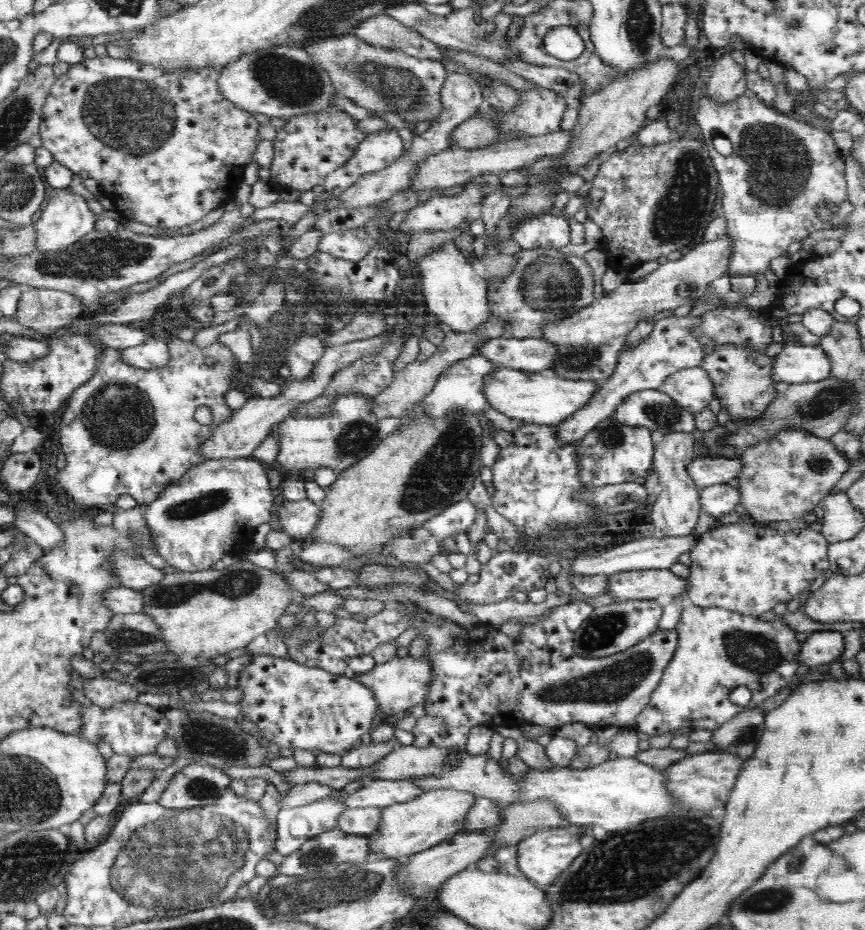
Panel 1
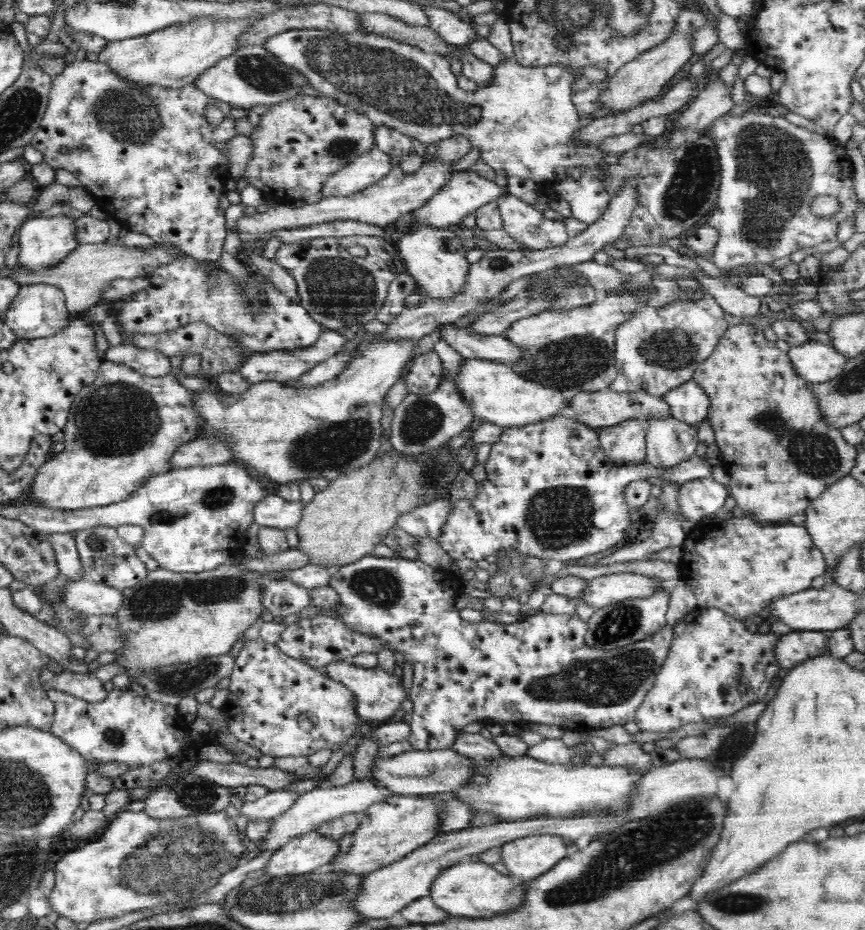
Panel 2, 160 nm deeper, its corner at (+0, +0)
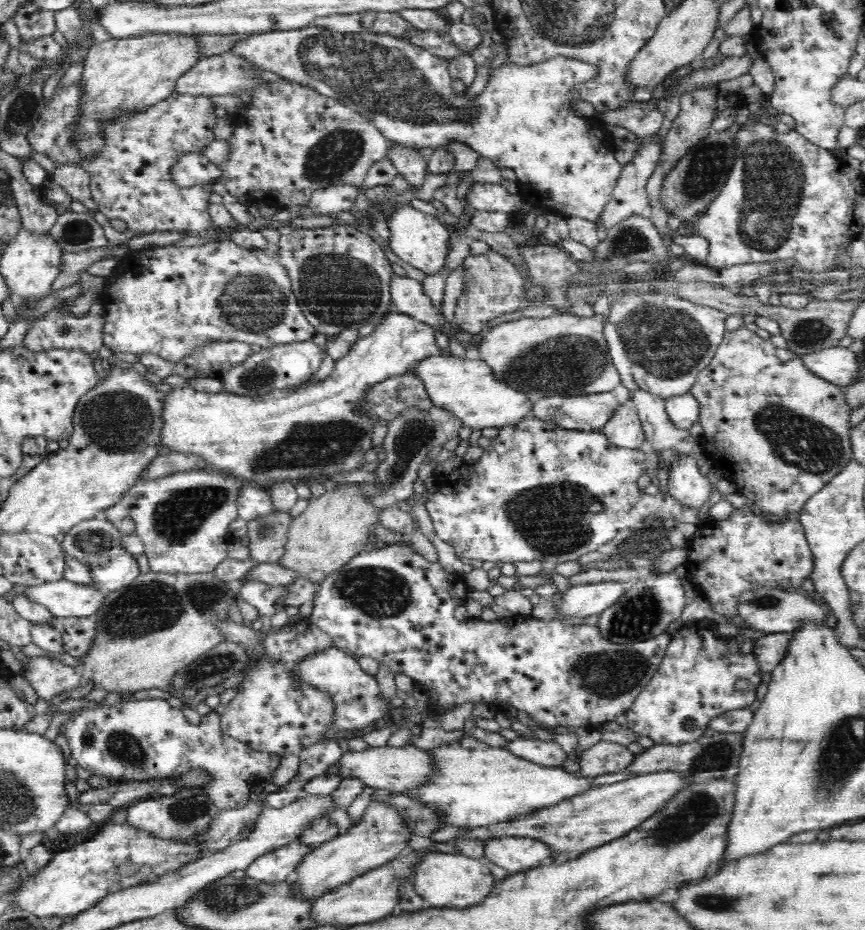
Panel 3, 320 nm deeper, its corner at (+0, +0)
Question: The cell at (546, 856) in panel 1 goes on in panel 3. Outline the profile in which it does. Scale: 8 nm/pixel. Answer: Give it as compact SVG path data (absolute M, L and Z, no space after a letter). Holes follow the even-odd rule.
M498 836L484 840L483 861L491 861L511 875L534 868L551 853L548 846L530 837Z

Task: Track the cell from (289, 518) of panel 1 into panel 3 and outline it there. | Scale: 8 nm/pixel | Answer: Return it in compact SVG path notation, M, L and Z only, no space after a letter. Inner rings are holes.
M244 482L238 490L238 498L236 498L236 508L240 518L244 520L252 520L256 516L268 514L268 512L276 512L270 493L265 488L254 486L251 482Z

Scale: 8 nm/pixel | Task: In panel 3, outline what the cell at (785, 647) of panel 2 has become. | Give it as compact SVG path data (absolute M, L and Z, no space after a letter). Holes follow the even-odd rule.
M782 632L764 635L754 642L753 655L762 673L771 674L776 669L788 651L790 640L791 634Z

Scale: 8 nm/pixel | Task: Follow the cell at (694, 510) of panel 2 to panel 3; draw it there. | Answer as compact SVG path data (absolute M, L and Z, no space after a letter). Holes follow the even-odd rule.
M687 452L678 453L670 464L666 486L670 495L689 508L700 508L712 494L708 478L700 473L697 456Z

